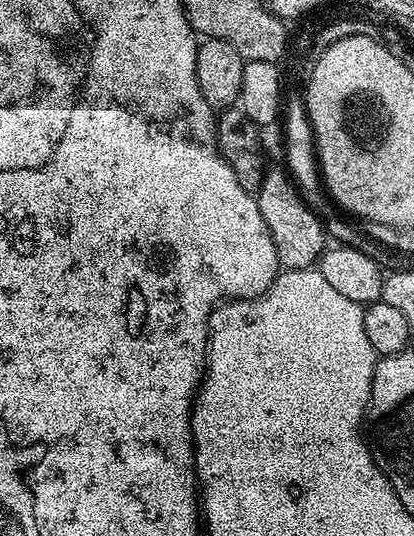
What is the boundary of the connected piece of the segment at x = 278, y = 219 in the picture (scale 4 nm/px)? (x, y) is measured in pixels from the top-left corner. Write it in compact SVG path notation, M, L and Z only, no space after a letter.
M283 170L265 171L264 180L256 192L263 221L275 244L277 263L285 270L311 269L320 259L328 242L322 221L301 198L299 189Z

